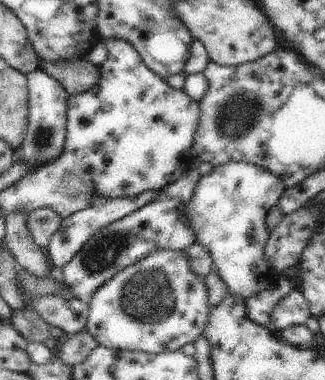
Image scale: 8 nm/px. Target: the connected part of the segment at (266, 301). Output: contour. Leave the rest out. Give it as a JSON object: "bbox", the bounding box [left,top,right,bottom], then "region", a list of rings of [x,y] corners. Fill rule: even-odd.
{"bbox":[245,275,299,326],"region":[[[280,275],[275,285],[270,285],[264,291],[245,299],[246,315],[255,324],[269,326],[271,324],[271,311],[275,308],[279,300],[287,296],[291,292],[291,289],[297,286],[297,282],[299,281],[296,279],[291,281]]]}

